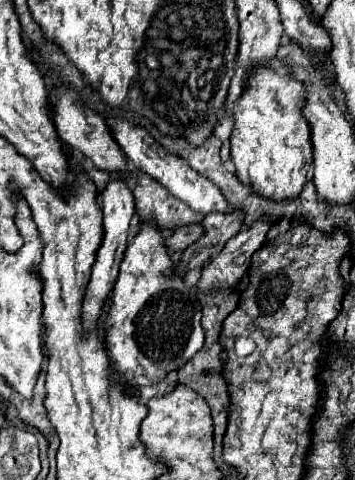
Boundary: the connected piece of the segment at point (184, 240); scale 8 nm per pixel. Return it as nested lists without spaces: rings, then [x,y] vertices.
[[[190,224],[190,226],[176,228],[176,230],[166,238],[168,254],[170,254],[170,256],[180,254],[188,244],[196,242],[200,236],[202,236],[202,226],[200,226],[200,224]]]

